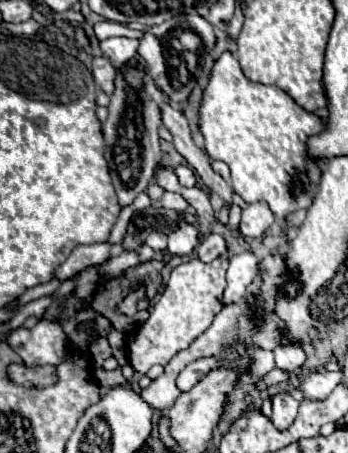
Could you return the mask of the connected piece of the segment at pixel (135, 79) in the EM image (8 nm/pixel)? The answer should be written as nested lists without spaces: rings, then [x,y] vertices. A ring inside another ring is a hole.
[[[110,37],[106,41],[100,41],[100,49],[104,51],[104,55],[108,55],[112,59],[112,65],[118,71],[116,89],[114,89],[114,93],[110,97],[110,105],[108,105],[110,115],[108,115],[108,121],[104,121],[104,125],[102,125],[104,143],[106,143],[104,145],[106,161],[110,165],[110,175],[112,175],[112,183],[116,187],[120,205],[130,205],[132,199],[150,185],[150,181],[154,179],[154,173],[160,165],[160,157],[162,157],[158,135],[146,133],[148,115],[146,115],[144,93],[154,81],[152,81],[152,75],[148,73],[148,67],[144,67],[144,59],[136,53],[138,39]]]

